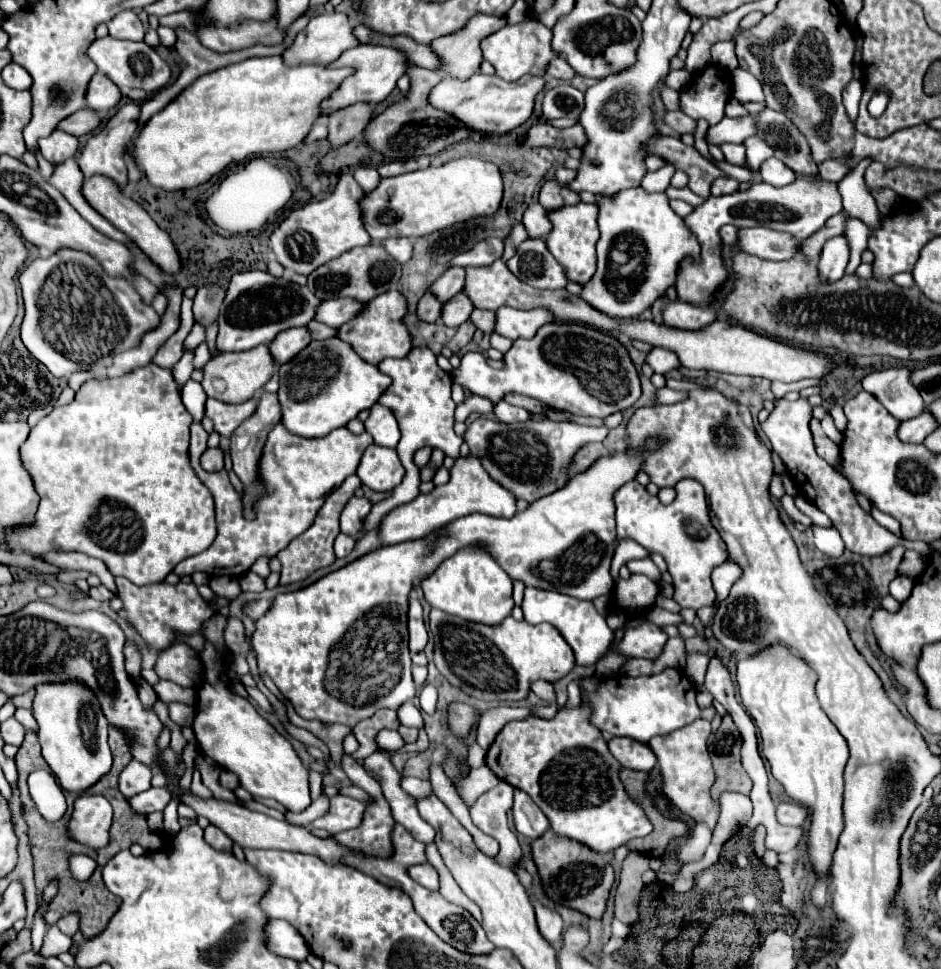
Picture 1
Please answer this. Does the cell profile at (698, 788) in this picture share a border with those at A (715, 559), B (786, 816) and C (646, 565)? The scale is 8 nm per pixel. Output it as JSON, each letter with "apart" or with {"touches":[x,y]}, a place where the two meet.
{"A":"apart","B":"apart","C":"apart"}

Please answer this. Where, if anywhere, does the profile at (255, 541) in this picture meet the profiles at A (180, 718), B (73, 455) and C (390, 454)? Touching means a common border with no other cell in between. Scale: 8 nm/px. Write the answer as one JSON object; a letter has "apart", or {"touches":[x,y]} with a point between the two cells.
{"A":"apart","B":{"touches":[207,490]},"C":{"touches":[361,457]}}

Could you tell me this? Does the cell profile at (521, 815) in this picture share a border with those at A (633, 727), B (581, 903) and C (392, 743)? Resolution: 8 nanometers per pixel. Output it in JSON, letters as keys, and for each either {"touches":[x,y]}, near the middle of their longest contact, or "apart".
{"A":"apart","B":{"touches":[541,835]},"C":"apart"}

